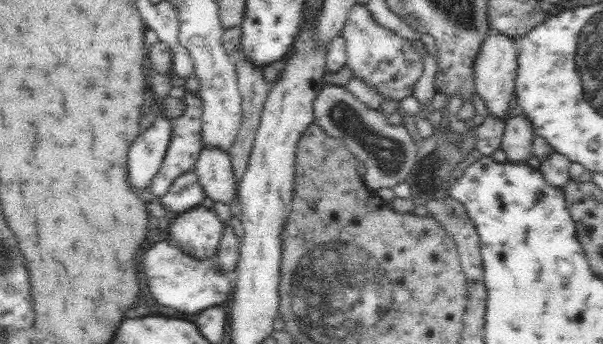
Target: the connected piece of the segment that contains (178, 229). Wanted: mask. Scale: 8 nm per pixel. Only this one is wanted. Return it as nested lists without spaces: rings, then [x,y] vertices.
[[[195,206],[185,210],[171,221],[168,240],[189,255],[215,257],[223,235],[224,224],[214,209]]]

